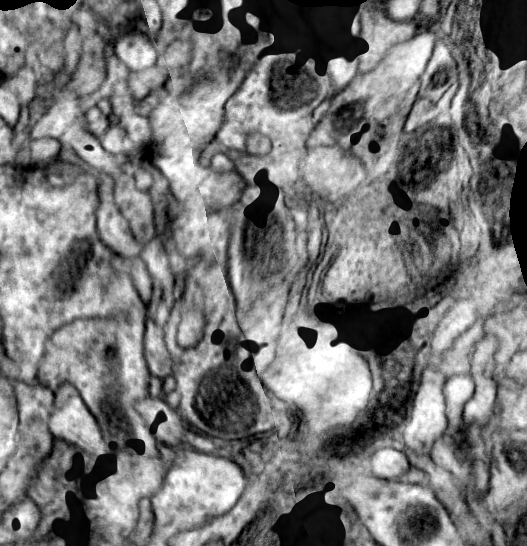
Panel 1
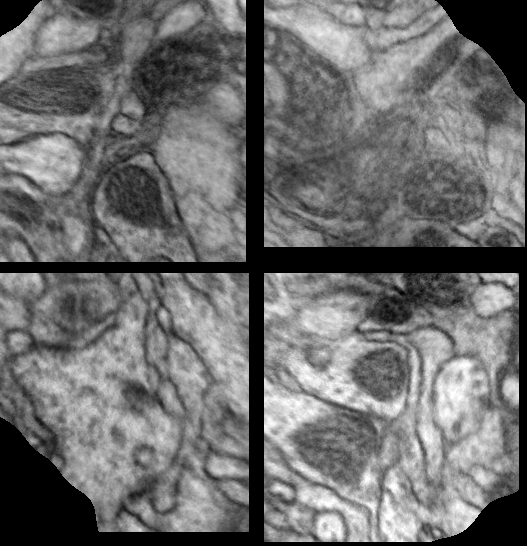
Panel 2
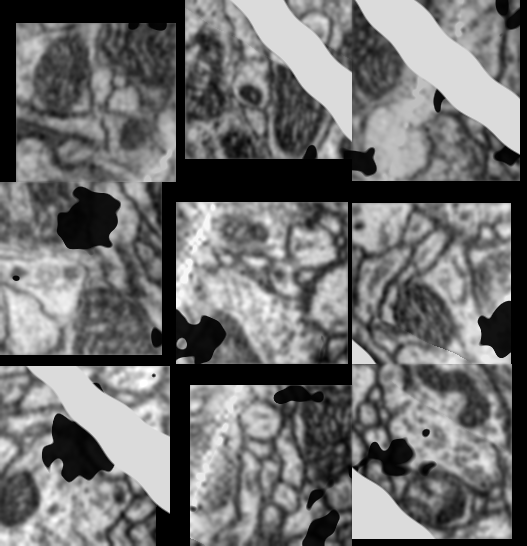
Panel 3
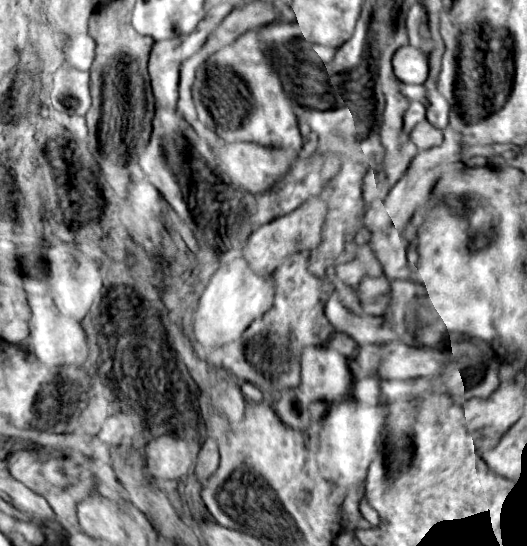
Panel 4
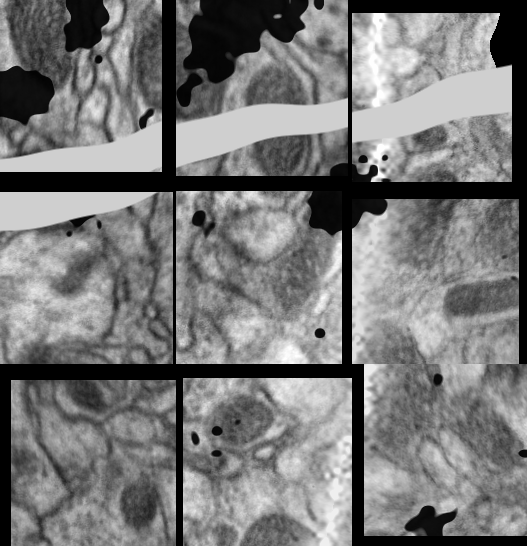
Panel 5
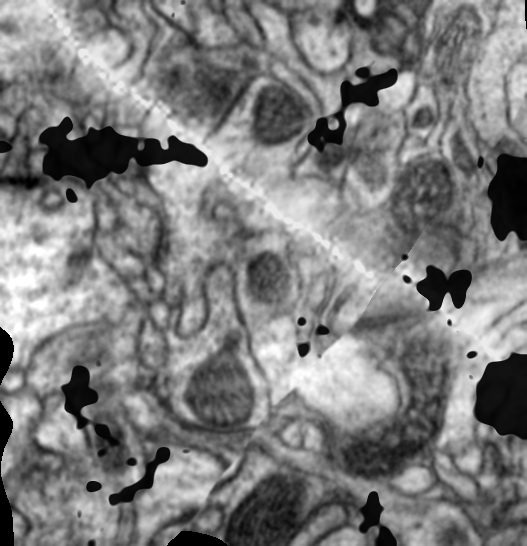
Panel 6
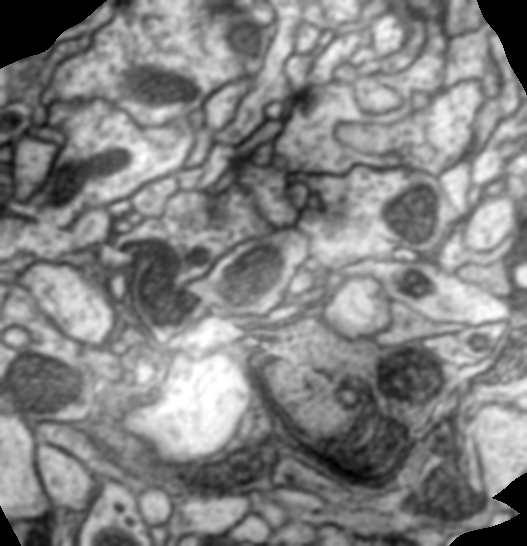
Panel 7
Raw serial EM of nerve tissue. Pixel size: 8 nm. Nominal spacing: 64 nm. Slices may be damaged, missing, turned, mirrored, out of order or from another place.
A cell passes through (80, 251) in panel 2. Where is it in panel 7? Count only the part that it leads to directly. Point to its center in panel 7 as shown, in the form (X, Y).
(94, 227)

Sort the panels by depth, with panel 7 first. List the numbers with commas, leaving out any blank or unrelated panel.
7, 1, 6, 2, 5, 4, 3

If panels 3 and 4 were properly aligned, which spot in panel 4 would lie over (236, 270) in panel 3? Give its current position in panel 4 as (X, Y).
(256, 402)

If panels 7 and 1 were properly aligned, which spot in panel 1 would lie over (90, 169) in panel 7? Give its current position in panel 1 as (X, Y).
(111, 386)

